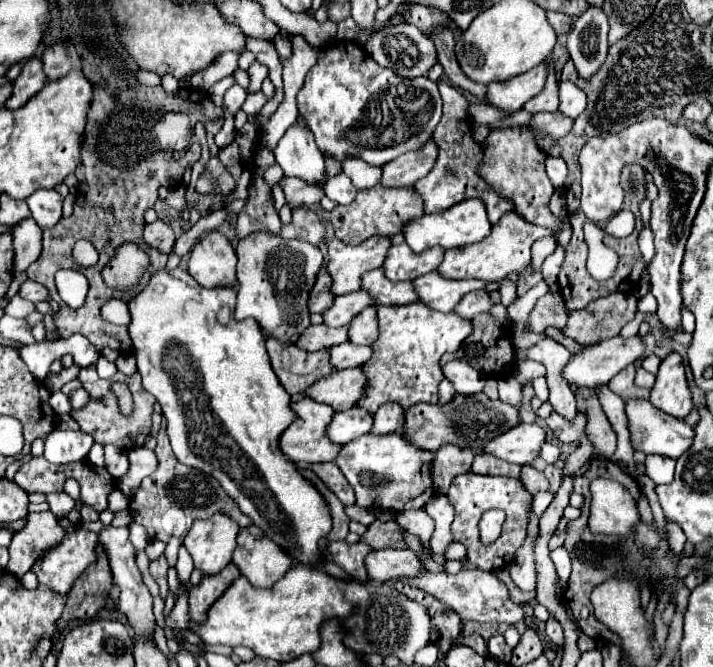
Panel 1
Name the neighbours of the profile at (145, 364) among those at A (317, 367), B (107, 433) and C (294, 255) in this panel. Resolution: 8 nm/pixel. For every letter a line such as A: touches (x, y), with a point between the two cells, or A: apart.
A: touches (273, 369)
B: touches (144, 388)
C: touches (247, 318)

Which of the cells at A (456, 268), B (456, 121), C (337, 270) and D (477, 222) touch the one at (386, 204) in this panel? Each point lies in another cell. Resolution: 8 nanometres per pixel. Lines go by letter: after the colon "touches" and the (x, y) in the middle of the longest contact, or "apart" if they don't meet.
A: apart
B: touches (419, 196)
C: touches (363, 241)
D: touches (409, 222)

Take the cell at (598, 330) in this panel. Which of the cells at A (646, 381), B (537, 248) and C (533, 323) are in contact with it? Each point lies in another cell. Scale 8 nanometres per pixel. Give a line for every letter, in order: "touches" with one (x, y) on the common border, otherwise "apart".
A: apart
B: apart
C: touches (566, 320)

